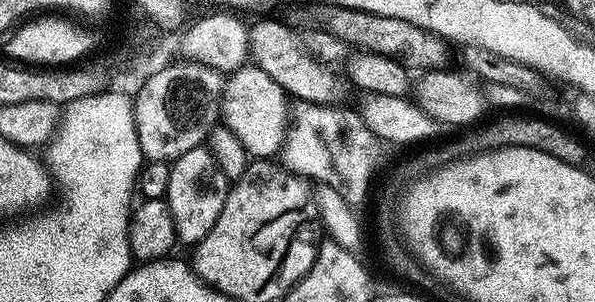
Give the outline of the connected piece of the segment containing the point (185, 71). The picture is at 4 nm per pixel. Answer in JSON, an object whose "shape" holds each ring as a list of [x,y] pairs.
{"shape":[[[190,59],[180,60],[165,67],[163,71],[145,80],[140,84],[139,93],[133,97],[135,111],[135,126],[137,127],[137,139],[141,143],[141,151],[147,161],[173,162],[185,151],[193,151],[200,148],[210,138],[215,126],[221,121],[221,101],[211,90],[211,85],[216,87],[224,84],[224,74],[208,65],[202,65]]]}

